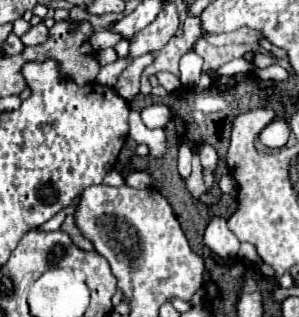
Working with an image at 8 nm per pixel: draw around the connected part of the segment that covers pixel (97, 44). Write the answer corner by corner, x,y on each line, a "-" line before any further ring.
102,30
102,32
94,32
92,34
92,48
98,52
98,50
104,50
104,48
112,48
116,42
118,42
118,34
112,34
110,30

